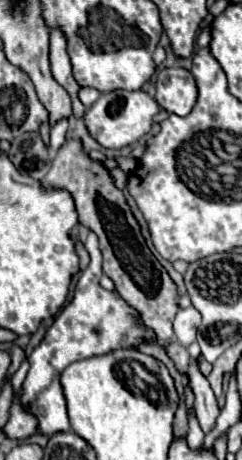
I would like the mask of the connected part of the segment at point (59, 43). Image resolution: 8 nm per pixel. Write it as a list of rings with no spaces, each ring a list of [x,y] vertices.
[[[54,27],[50,31],[50,67],[52,67],[52,75],[54,79],[66,87],[66,91],[70,91],[72,99],[74,99],[74,115],[76,117],[82,117],[86,107],[80,103],[78,99],[78,83],[74,83],[74,77],[72,77],[72,71],[70,71],[70,59],[68,59],[68,51],[66,51],[66,37],[64,33]]]

